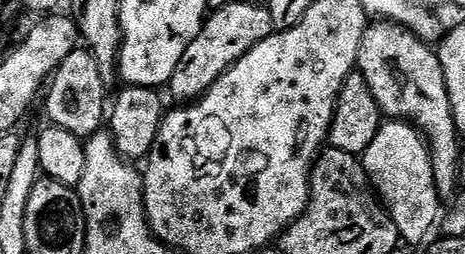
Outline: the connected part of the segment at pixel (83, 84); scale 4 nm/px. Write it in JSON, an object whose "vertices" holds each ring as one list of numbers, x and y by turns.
{"vertices":[[75,48,58,64,48,83,47,93,44,95,48,121,54,126,71,132,77,138,88,140,92,134,102,129,106,121,105,90,107,90,107,83,103,80,95,56,88,48]]}

